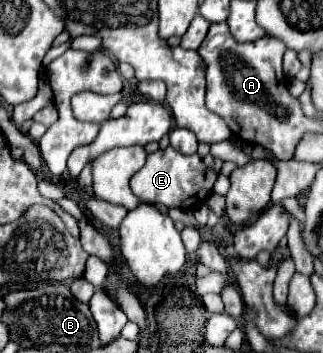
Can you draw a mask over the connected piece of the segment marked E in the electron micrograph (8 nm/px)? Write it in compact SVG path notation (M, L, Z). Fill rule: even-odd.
M166 147L146 157L146 165L132 179L132 191L144 203L160 203L170 209L194 209L210 195L214 181L216 173L208 171L198 155L182 155L174 147Z

